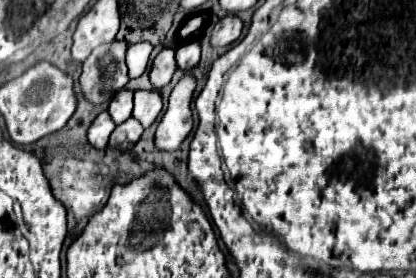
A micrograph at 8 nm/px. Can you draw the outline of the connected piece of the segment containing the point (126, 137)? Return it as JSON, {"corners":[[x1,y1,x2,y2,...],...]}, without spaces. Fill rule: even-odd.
{"corners":[[129,118,127,122,119,124,113,134,111,134,111,140,109,140,109,146,113,148,127,148,127,146,133,146,141,134,143,134,143,126,139,126,139,122,135,118]]}

